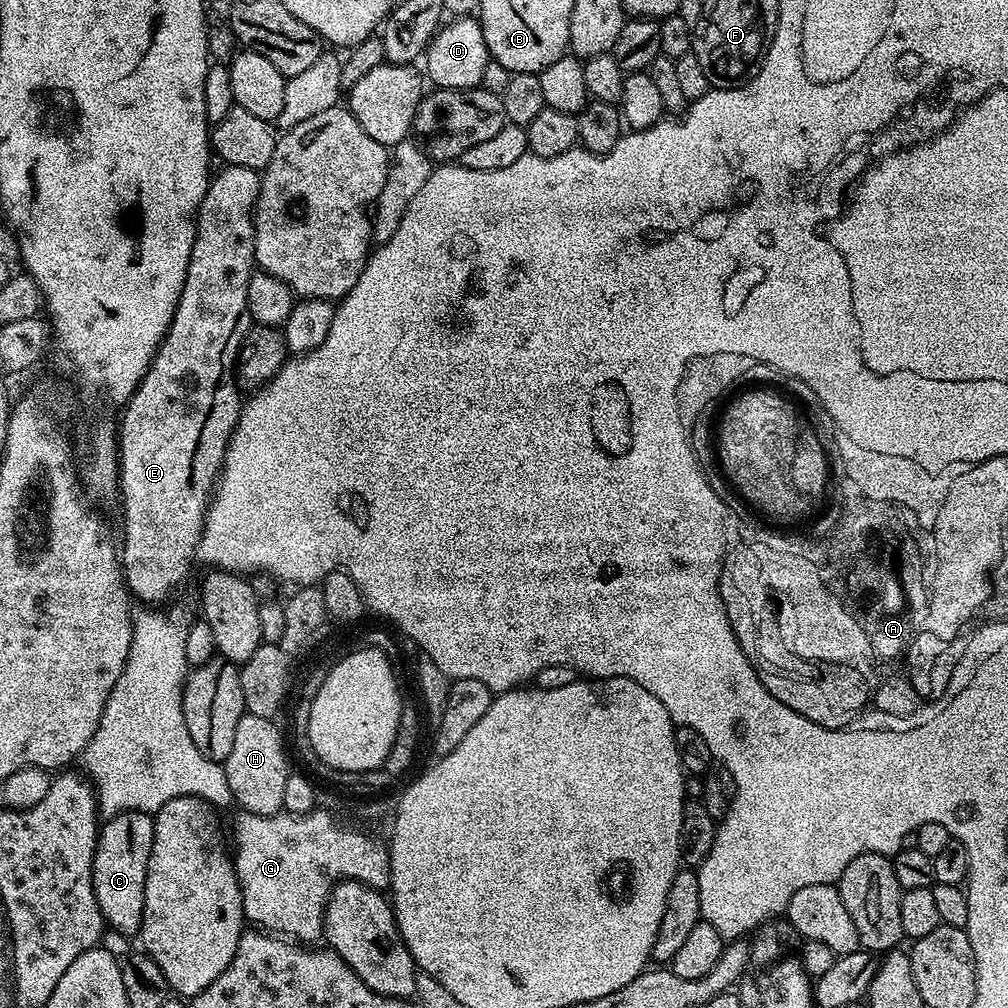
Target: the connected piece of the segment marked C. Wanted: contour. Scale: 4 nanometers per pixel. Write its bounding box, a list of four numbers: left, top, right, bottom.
[92,812,154,938]

